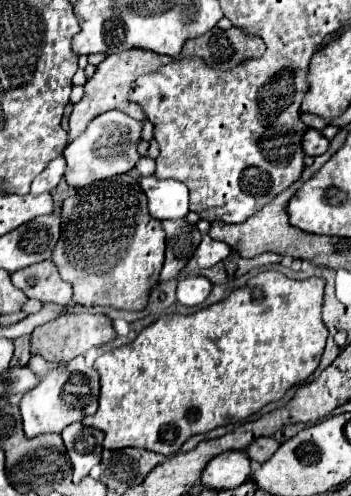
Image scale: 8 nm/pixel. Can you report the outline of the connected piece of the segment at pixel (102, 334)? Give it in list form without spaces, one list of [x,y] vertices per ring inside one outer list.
[[[61,314],[59,318],[37,326],[31,334],[31,354],[43,356],[51,364],[65,364],[79,354],[95,346],[103,346],[115,338],[115,330],[111,320],[105,314]]]

